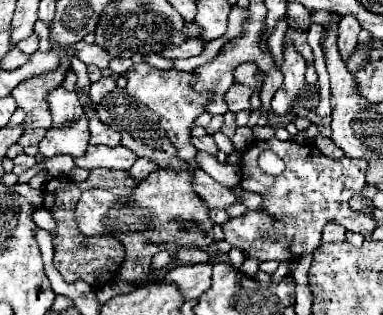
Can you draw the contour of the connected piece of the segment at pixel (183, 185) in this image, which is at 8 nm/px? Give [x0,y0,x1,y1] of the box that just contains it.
[75,170,213,282]

